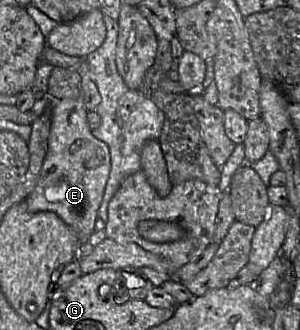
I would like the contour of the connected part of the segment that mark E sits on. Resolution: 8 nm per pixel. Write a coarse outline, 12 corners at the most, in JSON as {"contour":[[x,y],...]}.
{"contour":[[82,97],[49,107],[47,155],[29,212],[80,242],[95,231],[111,169]]}

